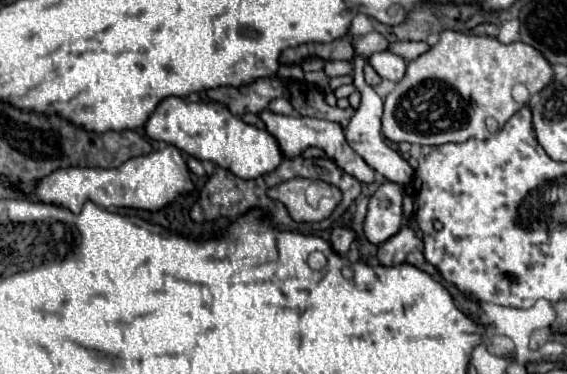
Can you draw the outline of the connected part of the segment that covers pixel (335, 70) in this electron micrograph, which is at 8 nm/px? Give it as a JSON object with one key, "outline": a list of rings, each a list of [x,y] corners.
{"outline":[[[327,61],[325,63],[327,77],[339,77],[339,75],[349,75],[351,73],[351,63],[349,61]]]}

